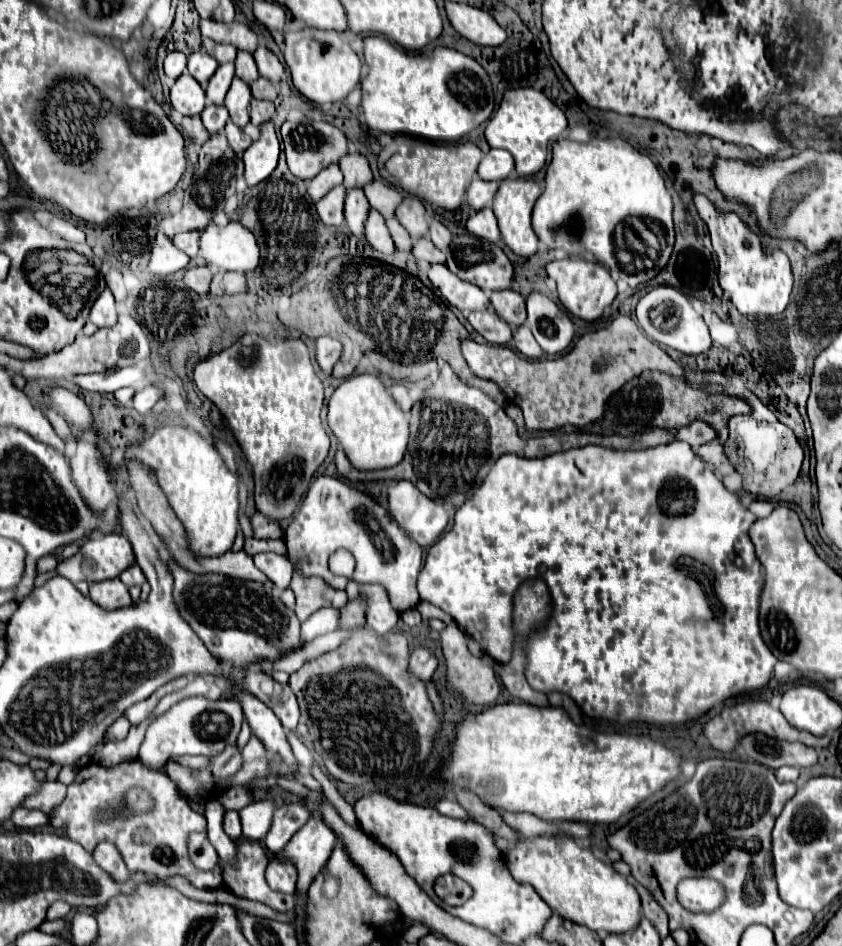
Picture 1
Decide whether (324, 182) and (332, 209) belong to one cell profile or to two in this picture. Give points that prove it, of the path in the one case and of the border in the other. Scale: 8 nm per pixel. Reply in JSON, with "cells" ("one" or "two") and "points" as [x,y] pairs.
{"cells":"two","points":[[315,203],[318,203],[321,199],[324,199],[324,196],[327,196],[328,192],[331,192],[336,186],[343,185]]}

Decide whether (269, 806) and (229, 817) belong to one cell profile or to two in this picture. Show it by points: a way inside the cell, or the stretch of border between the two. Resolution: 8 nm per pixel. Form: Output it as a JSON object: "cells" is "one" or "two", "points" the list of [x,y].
{"cells":"two","points":[[238,811],[242,827],[242,838]]}

